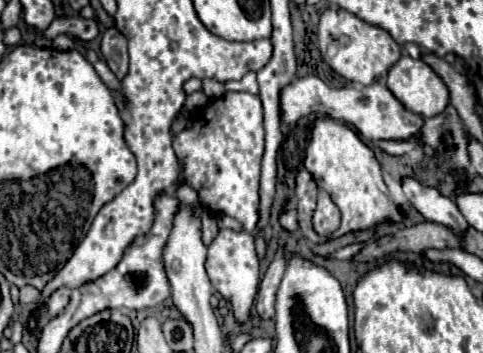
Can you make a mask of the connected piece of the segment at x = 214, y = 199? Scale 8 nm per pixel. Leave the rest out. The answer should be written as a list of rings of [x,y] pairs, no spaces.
[[[225,92],[221,98],[211,100],[193,120],[191,130],[183,130],[173,138],[173,148],[177,158],[185,164],[185,180],[197,190],[201,204],[209,212],[223,212],[233,216],[243,224],[247,232],[253,232],[259,222],[259,178],[261,160],[265,152],[265,132],[263,132],[263,108],[259,96],[247,92]]]

